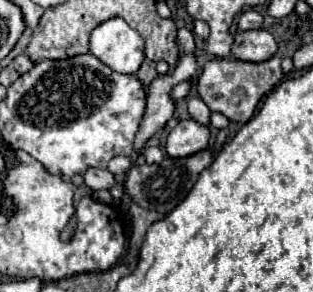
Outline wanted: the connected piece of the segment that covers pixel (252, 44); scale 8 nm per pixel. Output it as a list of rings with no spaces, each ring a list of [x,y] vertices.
[[[265,29],[255,31],[241,31],[235,35],[231,55],[241,61],[267,61],[277,53],[277,43],[273,35]]]

